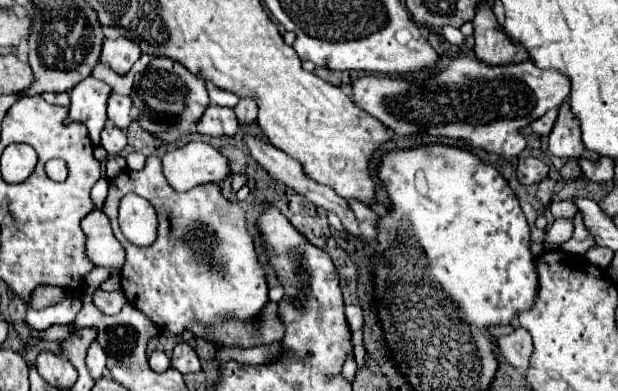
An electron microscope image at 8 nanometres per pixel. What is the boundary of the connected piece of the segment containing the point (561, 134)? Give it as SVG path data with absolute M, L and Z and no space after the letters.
M564 101L558 107L558 119L554 123L554 129L550 133L550 153L562 159L570 157L588 157L588 159L598 159L598 153L592 153L584 147L580 139L580 121L572 115L570 103Z

